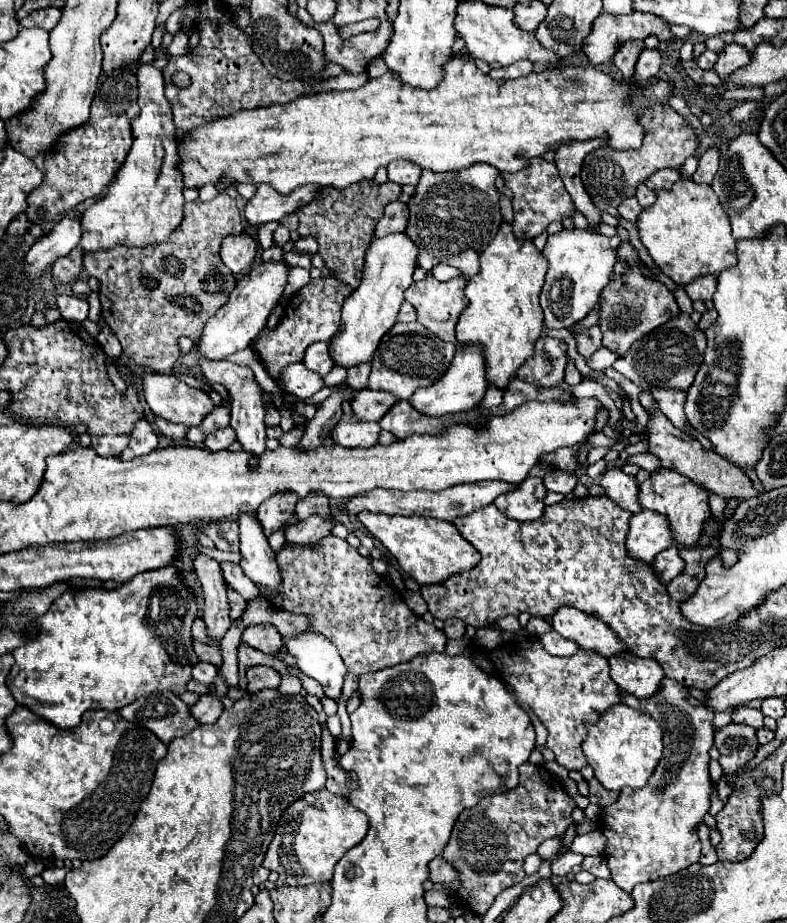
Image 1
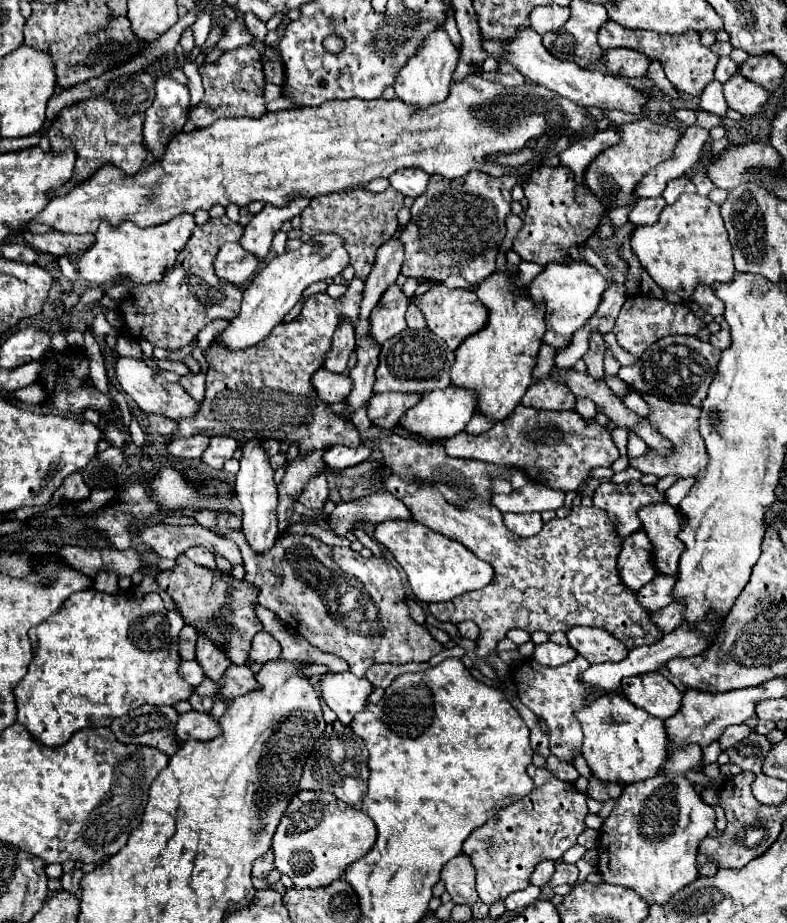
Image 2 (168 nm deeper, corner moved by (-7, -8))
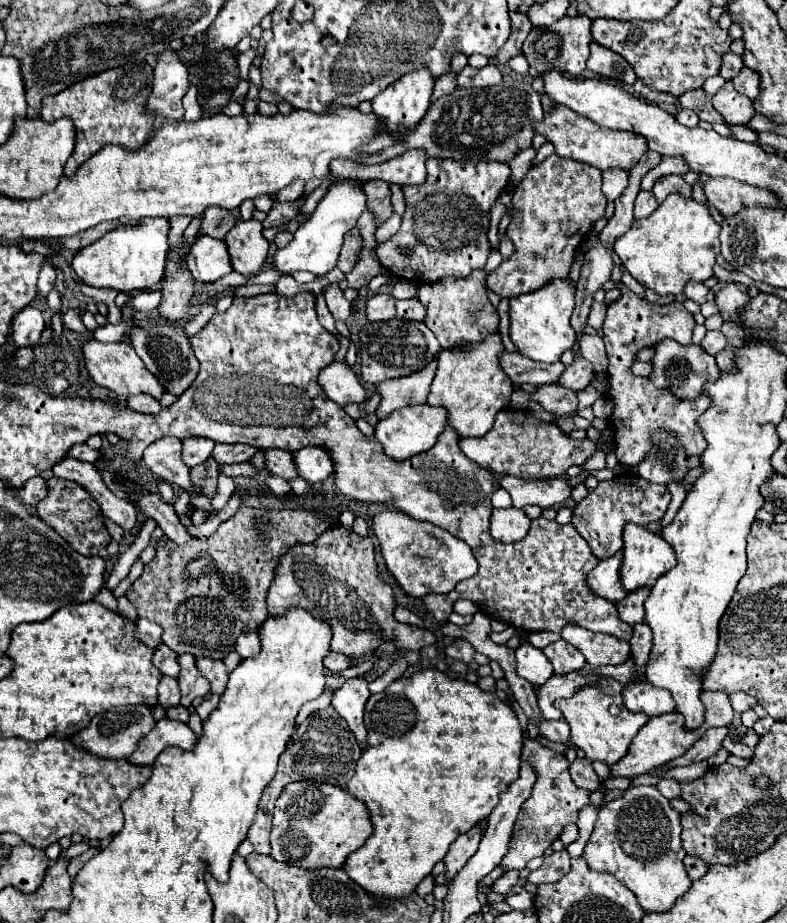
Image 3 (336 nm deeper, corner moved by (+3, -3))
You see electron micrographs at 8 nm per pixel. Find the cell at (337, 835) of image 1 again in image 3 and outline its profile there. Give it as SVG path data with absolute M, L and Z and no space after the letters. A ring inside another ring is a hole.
M300 780L288 784L276 800L274 826L270 834L270 856L278 862L302 868L340 868L348 854L358 850L372 834L370 812L366 804L340 786Z

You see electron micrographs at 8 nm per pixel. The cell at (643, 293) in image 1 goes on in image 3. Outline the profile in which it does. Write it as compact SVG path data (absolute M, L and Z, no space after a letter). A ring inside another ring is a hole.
M622 286L622 296L608 306L606 320L602 324L604 332L604 344L608 352L608 386L606 396L614 404L612 416L608 420L608 426L612 430L612 438L616 444L616 456L620 464L636 466L650 450L650 434L658 428L672 430L680 436L688 456L702 454L706 450L706 438L702 438L702 430L698 430L698 416L702 416L710 408L710 396L700 394L698 398L678 398L670 394L670 390L658 390L648 378L640 378L632 374L632 364L636 360L636 352L648 346L656 346L664 338L672 338L684 346L690 346L692 342L692 330L696 322L692 314L680 304L672 302L666 306L650 304L636 294L632 294L628 288Z

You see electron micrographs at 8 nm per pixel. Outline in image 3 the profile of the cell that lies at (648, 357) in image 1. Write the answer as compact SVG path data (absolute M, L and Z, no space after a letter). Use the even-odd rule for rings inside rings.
M662 340L656 346L656 356L652 360L654 372L650 374L650 380L658 386L658 388L668 388L672 394L680 396L680 398L696 398L702 390L702 386L706 382L714 382L718 380L720 368L716 366L714 356L706 354L702 350L702 346L682 346L674 340Z

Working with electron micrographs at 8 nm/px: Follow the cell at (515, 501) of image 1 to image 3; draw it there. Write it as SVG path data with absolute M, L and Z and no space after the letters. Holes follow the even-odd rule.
M506 508L506 510L492 510L490 518L490 534L494 540L510 544L518 542L528 534L530 518L518 510L518 508Z

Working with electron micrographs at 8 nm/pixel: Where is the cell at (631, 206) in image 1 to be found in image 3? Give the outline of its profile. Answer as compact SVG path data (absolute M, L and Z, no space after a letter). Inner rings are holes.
M640 190L638 198L636 198L636 208L634 208L634 218L646 218L650 216L654 210L658 208L658 200L654 198L652 192L646 192L646 190Z

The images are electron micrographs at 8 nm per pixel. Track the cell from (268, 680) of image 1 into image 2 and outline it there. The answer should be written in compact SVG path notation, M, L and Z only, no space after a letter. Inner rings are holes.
M232 665L218 683L222 687L220 693L230 701L244 695L244 693L250 693L254 689L260 689L254 673L246 665Z

